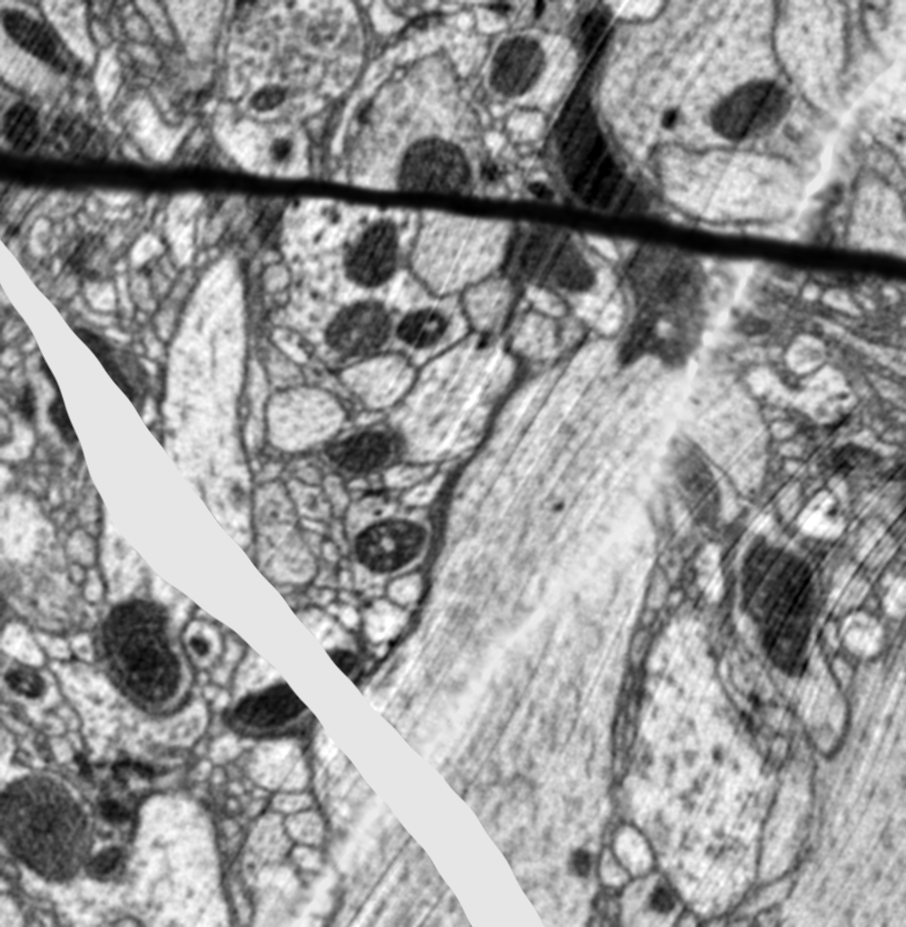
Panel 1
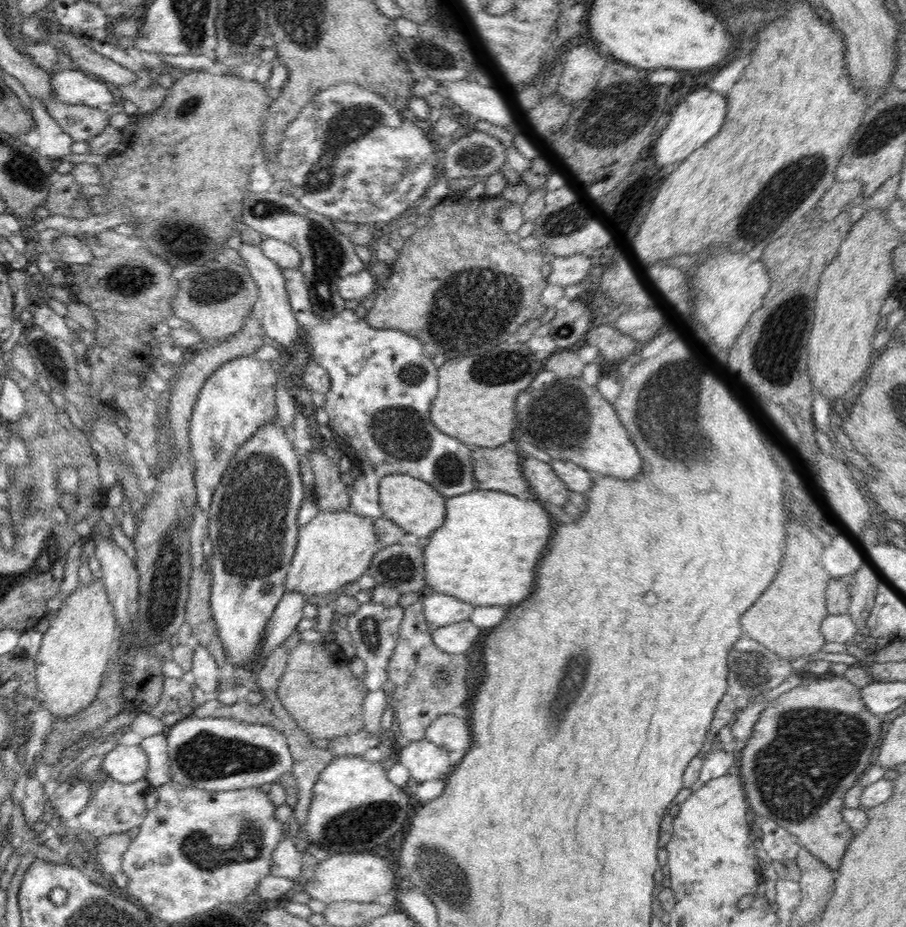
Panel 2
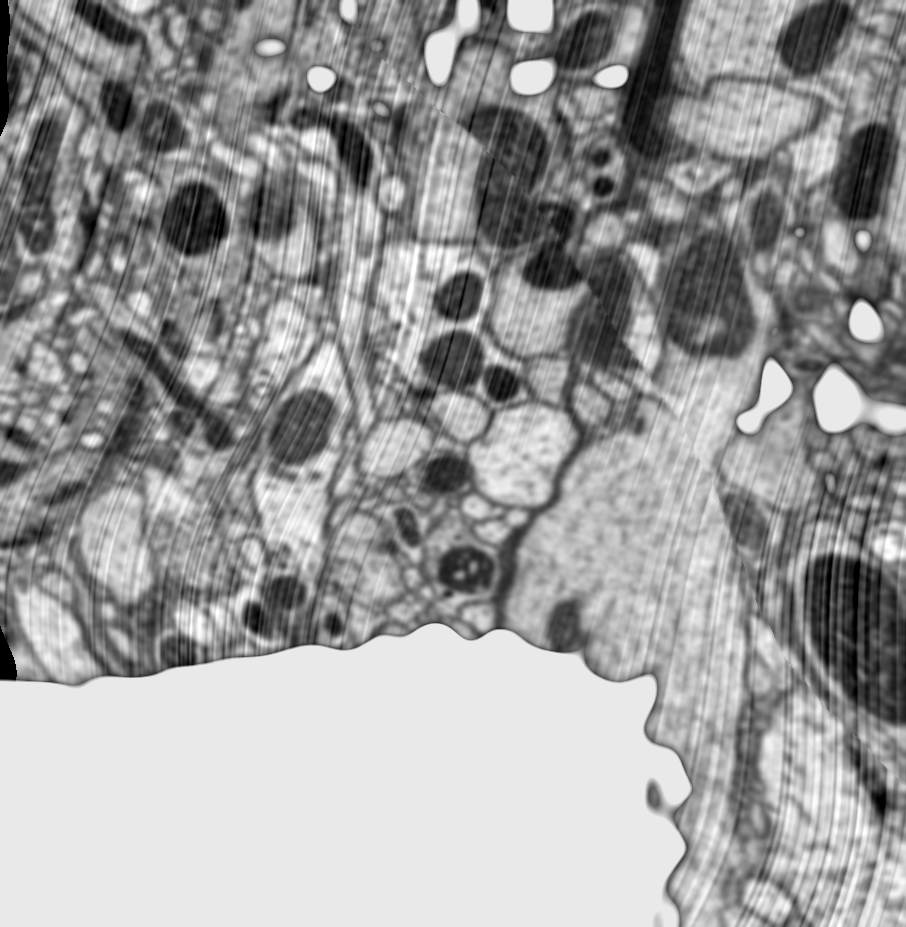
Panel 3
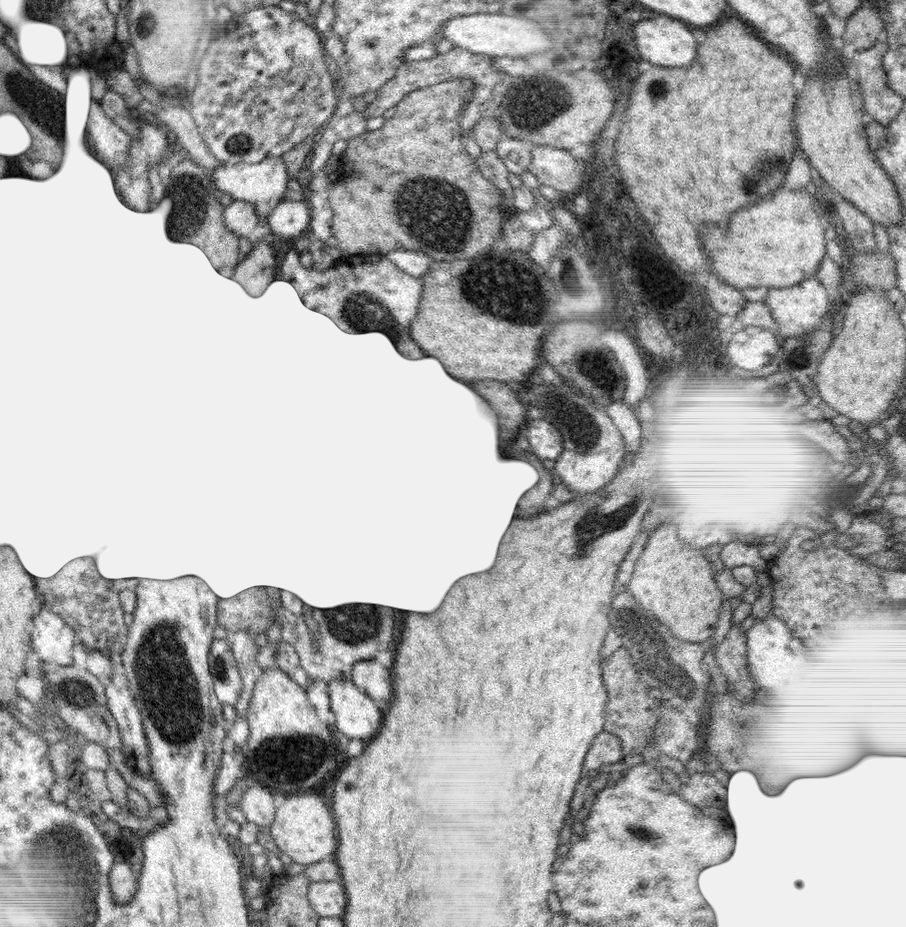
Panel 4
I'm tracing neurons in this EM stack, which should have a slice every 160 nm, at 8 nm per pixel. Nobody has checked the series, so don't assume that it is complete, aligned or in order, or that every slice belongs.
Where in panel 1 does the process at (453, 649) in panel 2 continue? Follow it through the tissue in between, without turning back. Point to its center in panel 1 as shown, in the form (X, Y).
(425, 493)

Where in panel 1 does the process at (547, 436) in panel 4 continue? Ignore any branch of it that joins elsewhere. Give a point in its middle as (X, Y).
(542, 300)

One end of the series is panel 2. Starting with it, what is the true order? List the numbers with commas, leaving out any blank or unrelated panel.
2, 3, 1, 4

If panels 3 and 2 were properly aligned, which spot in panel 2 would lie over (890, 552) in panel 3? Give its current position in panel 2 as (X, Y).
(879, 713)

